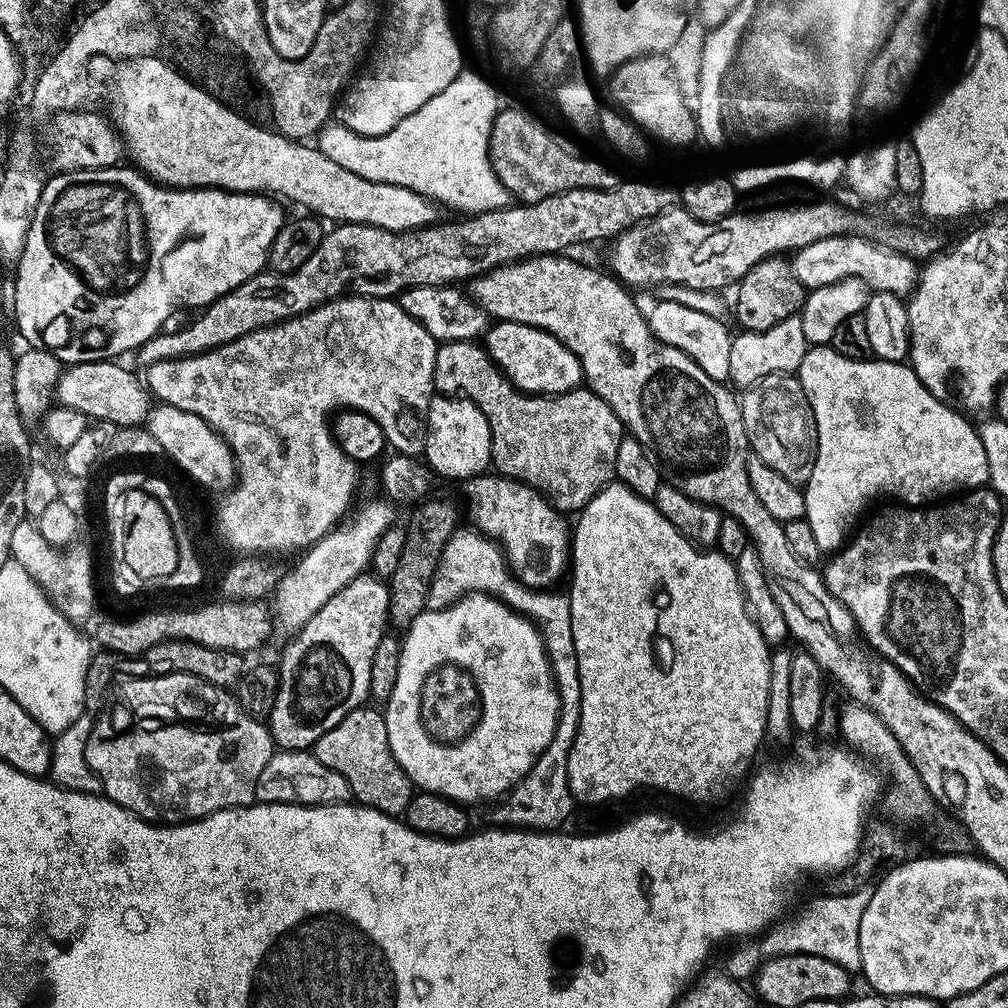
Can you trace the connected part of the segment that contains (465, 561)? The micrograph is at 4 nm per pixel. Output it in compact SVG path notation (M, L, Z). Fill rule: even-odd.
M458 530L450 538L450 542L446 542L446 550L434 574L434 581L431 582L428 608L432 610L448 608L463 596L474 592L494 594L497 600L501 600L520 615L527 616L533 624L539 627L540 637L544 639L544 648L548 651L548 664L552 668L552 679L556 682L556 693L560 699L558 722L548 749L537 758L534 766L519 780L516 787L503 797L502 802L495 805L495 808L497 807L495 823L507 828L523 828L530 832L550 832L567 825L564 823L567 822L568 815L572 812L572 804L574 805L574 797L568 781L568 759L570 758L570 746L574 746L574 734L578 734L578 718L582 706L582 682L578 678L578 654L574 650L574 626L570 626L570 602L563 591L527 588L521 580L513 576L511 568L508 567L508 561L504 559L503 551L496 541L488 539L482 532L464 531Z

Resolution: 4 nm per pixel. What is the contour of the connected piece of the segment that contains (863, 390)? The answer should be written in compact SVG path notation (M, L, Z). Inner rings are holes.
M812 346L802 358L798 379L810 402L810 410L818 430L818 450L816 451L814 470L810 474L808 483L803 485L802 491L804 494L804 519L810 522L810 530L814 530L814 539L818 542L821 553L835 553L849 539L850 533L853 531L852 523L867 510L868 503L878 499L879 496L893 496L896 499L893 501L904 506L928 506L941 498L948 498L953 494L963 493L965 490L982 488L988 484L986 450L982 450L982 438L974 424L972 428L971 422L968 421L971 419L967 415L961 414L955 407L947 408L940 396L930 394L930 390L926 390L926 386L922 386L922 382L916 377L916 371L907 363L895 364L875 358L850 361L836 353L831 346Z

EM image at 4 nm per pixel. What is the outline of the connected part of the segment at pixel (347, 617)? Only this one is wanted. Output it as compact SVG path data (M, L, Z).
M375 574L359 576L354 582L342 586L342 590L338 590L338 594L334 594L334 598L330 598L330 602L326 602L326 606L322 606L318 614L314 614L310 622L285 643L288 645L280 656L274 706L266 721L277 749L311 749L326 730L334 730L350 710L361 707L369 699L370 666L374 650L386 634L389 602L388 586L381 577Z

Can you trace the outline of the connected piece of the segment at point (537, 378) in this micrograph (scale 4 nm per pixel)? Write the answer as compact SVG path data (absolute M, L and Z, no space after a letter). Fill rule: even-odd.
M501 320L487 329L482 340L488 356L500 367L501 372L511 380L513 386L529 394L561 396L581 387L584 371L578 358L558 338L534 326Z

